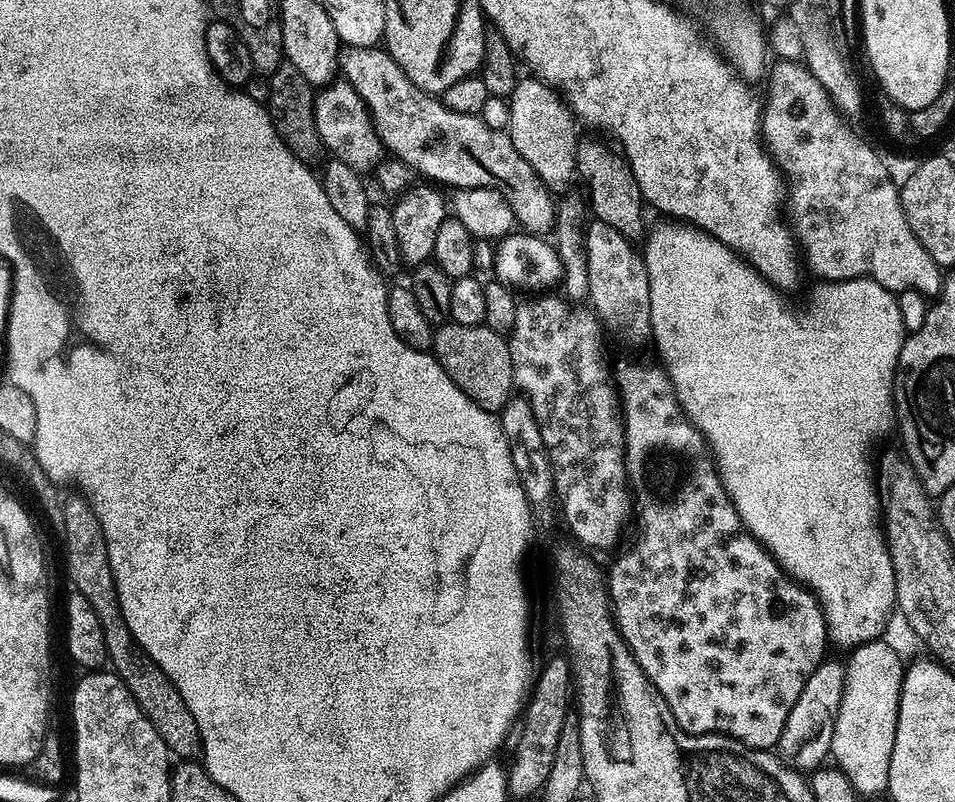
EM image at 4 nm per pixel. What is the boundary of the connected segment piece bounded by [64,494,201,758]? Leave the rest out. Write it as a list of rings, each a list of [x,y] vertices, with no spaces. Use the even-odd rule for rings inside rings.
[[[77,495],[70,497],[64,504],[64,560],[68,563],[71,587],[83,594],[90,602],[90,606],[94,606],[94,614],[98,614],[98,622],[102,622],[102,634],[106,634],[107,663],[111,671],[124,681],[124,685],[128,687],[130,694],[154,726],[154,730],[158,730],[162,742],[166,742],[169,753],[173,757],[180,756],[176,758],[199,757],[201,750],[198,722],[194,722],[194,714],[186,710],[182,694],[174,690],[170,678],[162,674],[162,670],[153,660],[130,647],[128,627],[120,613],[116,583],[110,570],[100,520],[96,517],[91,503],[83,495]]]

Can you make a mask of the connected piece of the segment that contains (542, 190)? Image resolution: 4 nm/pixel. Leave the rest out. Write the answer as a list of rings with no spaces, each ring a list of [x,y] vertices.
[[[345,47],[338,61],[339,71],[343,79],[347,80],[350,86],[364,100],[368,107],[368,115],[372,118],[372,125],[376,127],[376,133],[380,135],[381,145],[388,148],[395,159],[408,165],[410,169],[421,172],[423,179],[428,182],[435,182],[437,185],[453,184],[453,189],[464,188],[493,188],[505,196],[506,202],[510,204],[516,216],[516,223],[523,231],[533,234],[548,234],[553,231],[558,219],[558,207],[554,201],[553,193],[538,178],[534,166],[514,150],[514,142],[508,137],[507,131],[492,129],[481,120],[480,116],[470,114],[458,114],[450,110],[443,102],[443,99],[424,92],[394,62],[394,58],[383,47],[374,48],[350,48]]]

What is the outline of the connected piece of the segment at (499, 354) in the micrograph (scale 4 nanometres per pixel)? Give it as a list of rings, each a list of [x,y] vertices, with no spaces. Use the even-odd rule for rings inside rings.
[[[446,323],[435,329],[431,351],[436,361],[450,374],[450,378],[482,410],[500,414],[508,400],[514,396],[512,379],[512,351],[508,349],[508,340],[484,324],[462,326]]]

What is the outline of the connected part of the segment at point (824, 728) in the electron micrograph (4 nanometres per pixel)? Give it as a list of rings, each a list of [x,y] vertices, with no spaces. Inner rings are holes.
[[[826,658],[807,679],[798,701],[786,718],[778,750],[785,759],[793,760],[793,763],[803,771],[813,771],[825,761],[824,758],[829,757],[835,718],[843,698],[845,678],[845,663],[842,660]]]

